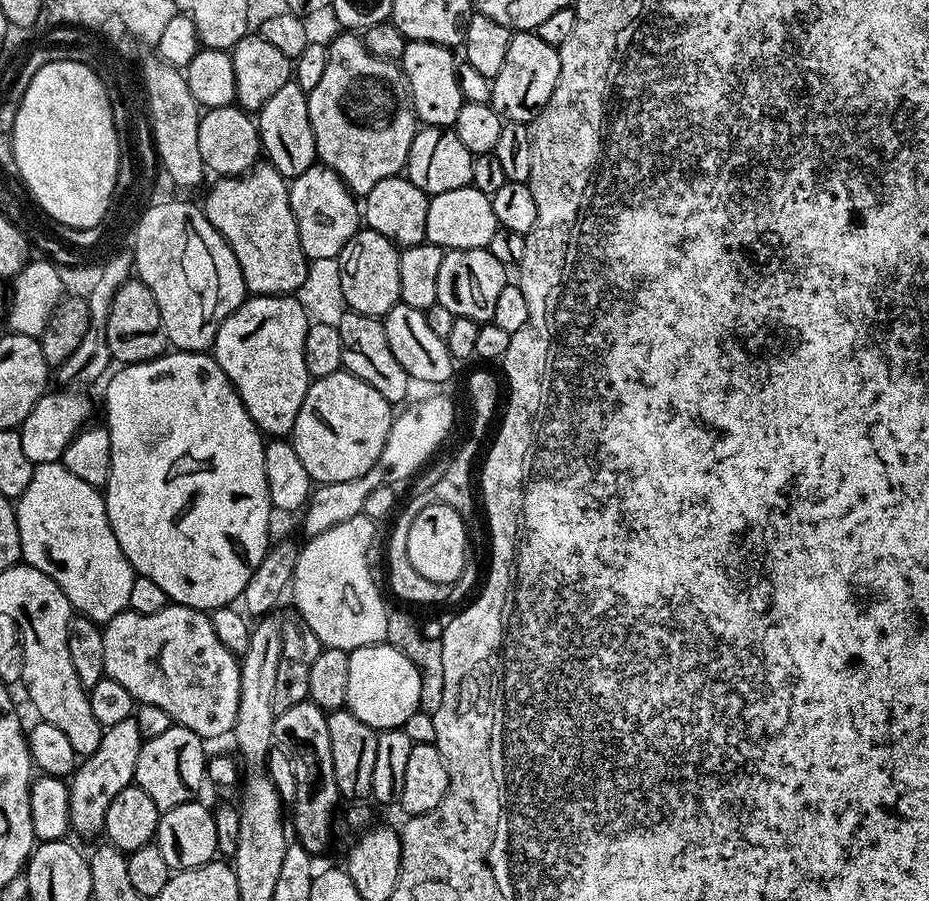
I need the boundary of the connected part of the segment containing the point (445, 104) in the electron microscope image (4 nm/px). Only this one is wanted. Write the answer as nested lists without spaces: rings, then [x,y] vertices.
[[[409,40],[405,43],[404,53],[399,58],[399,65],[408,79],[408,89],[412,95],[412,105],[417,121],[421,125],[433,128],[447,128],[455,125],[458,110],[466,103],[460,89],[458,60],[452,57],[453,49],[447,44]]]

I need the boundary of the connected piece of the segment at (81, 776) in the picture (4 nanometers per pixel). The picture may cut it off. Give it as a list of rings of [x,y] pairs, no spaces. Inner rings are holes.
[[[135,718],[118,722],[104,729],[102,742],[94,754],[83,757],[70,777],[68,797],[70,798],[70,828],[80,836],[100,836],[104,830],[106,810],[122,790],[133,787],[138,766],[138,754],[145,738],[138,730]]]

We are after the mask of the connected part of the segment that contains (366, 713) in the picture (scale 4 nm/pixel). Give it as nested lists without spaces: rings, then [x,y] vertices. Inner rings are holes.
[[[371,644],[348,653],[350,679],[346,682],[346,707],[366,726],[377,730],[400,730],[412,714],[421,711],[422,678],[418,666],[393,644]]]

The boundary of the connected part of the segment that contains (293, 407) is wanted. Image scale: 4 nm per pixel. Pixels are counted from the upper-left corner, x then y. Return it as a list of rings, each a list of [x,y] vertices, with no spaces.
[[[249,295],[222,322],[216,335],[214,359],[232,380],[256,427],[268,438],[284,438],[302,410],[310,377],[304,347],[309,321],[295,295]]]

